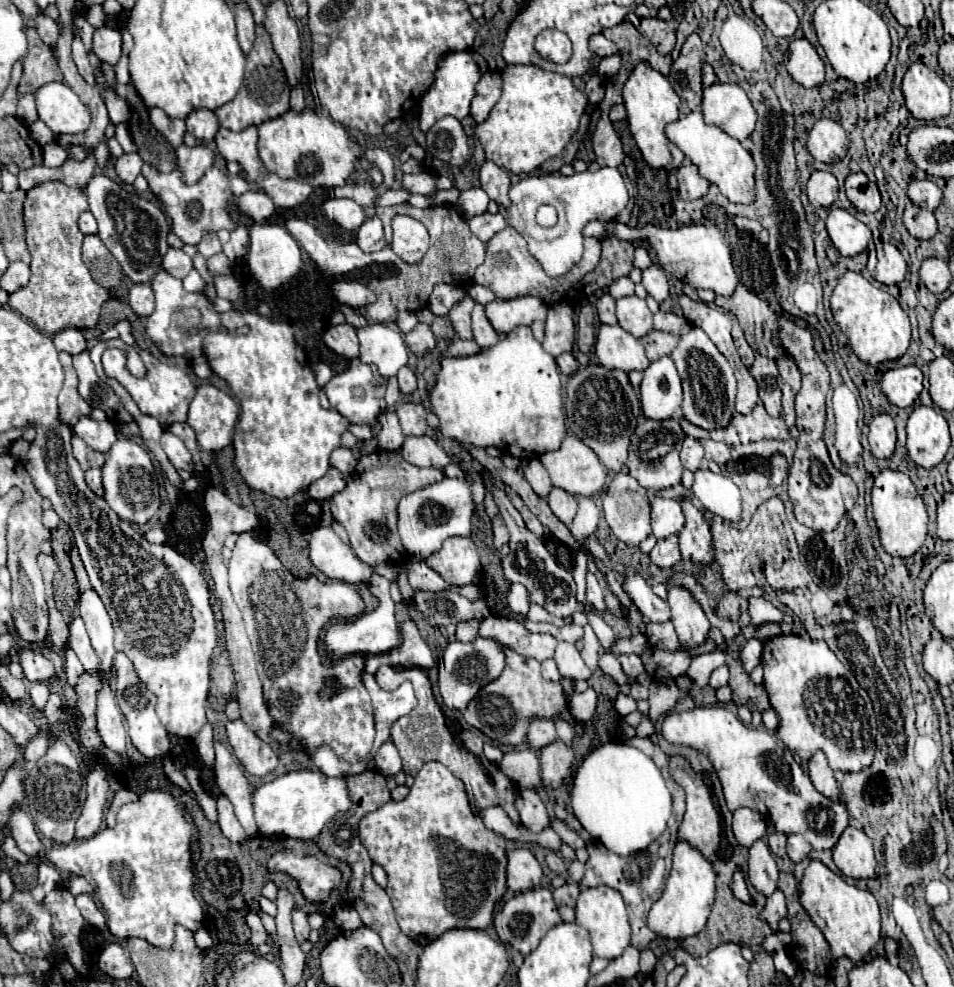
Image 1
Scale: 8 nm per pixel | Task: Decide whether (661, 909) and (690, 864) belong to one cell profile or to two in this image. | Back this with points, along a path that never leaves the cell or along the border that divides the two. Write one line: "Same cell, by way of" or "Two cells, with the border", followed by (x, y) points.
Same cell, by way of (687, 896)

